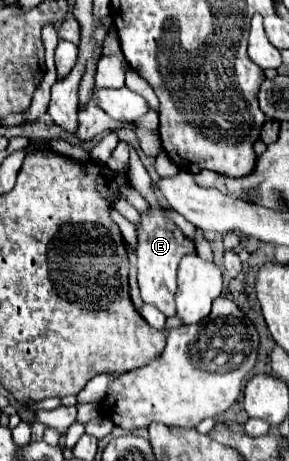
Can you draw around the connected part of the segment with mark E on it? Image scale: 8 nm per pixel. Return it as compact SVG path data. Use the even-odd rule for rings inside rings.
M148 207L146 213L140 213L140 225L136 227L138 235L138 287L140 287L140 297L144 303L150 303L158 307L166 317L172 317L176 313L176 303L174 303L174 293L176 293L176 271L178 263L184 255L194 251L194 241L188 239L174 221L166 217L164 207Z

